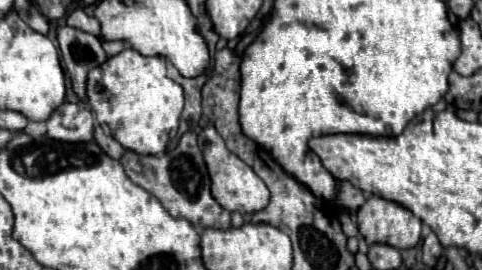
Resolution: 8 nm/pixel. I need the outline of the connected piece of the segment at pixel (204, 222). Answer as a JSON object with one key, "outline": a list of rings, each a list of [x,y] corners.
{"outline":[[[185,132],[179,140],[177,148],[171,150],[169,154],[143,156],[143,154],[127,150],[121,158],[121,164],[127,172],[127,176],[137,186],[141,186],[149,194],[153,194],[173,218],[185,218],[197,228],[227,230],[231,226],[231,214],[227,210],[223,210],[211,196],[209,174],[207,174],[207,168],[203,162],[203,154],[197,146],[197,134],[195,132]]]}

